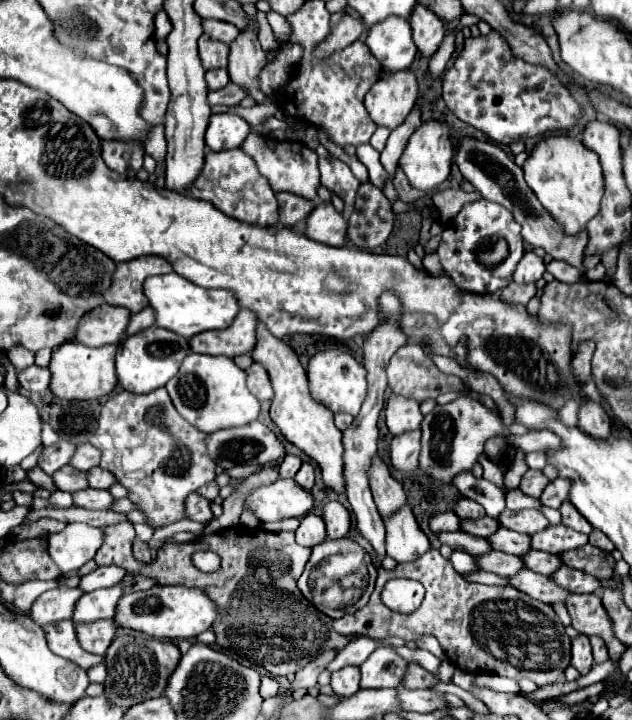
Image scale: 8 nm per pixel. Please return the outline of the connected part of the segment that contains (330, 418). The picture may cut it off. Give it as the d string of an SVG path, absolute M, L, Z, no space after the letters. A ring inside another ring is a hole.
M258 323L258 327L256 327L256 347L250 351L250 355L256 363L266 367L266 371L268 371L268 377L270 377L270 383L272 383L272 389L274 389L274 397L272 397L272 405L270 405L270 417L272 417L274 425L278 427L278 431L284 435L286 441L294 443L298 449L302 449L308 457L312 457L320 465L324 483L330 489L344 493L342 433L334 425L334 413L312 399L310 389L308 389L306 371L300 365L294 349L290 345L286 345L284 341L276 339L264 327L264 323Z

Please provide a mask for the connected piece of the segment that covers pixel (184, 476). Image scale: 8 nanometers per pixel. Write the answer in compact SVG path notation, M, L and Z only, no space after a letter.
M162 387L162 389L156 389L146 395L122 391L118 395L110 397L106 401L106 405L102 407L102 413L98 419L98 429L92 435L90 443L102 451L100 467L112 471L118 477L118 481L126 489L132 491L130 501L134 501L142 509L142 513L150 519L150 527L158 529L172 521L184 519L186 517L184 501L186 501L188 493L214 481L216 463L212 463L212 459L206 451L206 443L204 443L206 437L208 437L208 433L204 433L204 431L200 433L200 429L192 427L184 417L180 417L180 413L174 409L174 405L168 397L168 391Z

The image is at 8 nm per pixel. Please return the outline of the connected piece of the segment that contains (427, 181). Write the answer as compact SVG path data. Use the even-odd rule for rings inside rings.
M424 121L408 139L408 145L404 149L404 155L400 157L400 167L406 173L408 181L416 189L436 189L446 177L450 175L450 165L452 165L452 155L454 155L454 145L450 139L450 127L444 121Z

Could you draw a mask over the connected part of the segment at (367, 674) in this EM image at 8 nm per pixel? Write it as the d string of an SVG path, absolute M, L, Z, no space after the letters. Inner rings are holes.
M378 647L362 665L362 689L382 689L382 687L398 687L408 673L408 661L392 647Z

